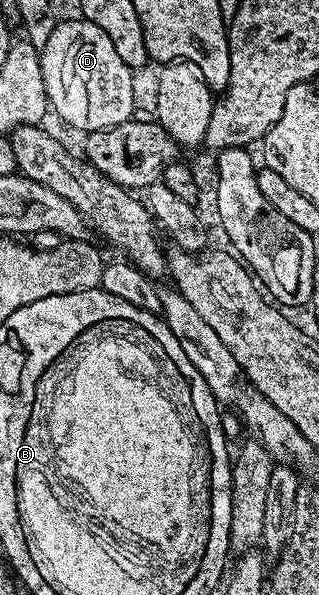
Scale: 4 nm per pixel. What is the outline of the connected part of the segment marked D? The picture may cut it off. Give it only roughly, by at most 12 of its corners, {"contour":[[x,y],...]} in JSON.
{"contour":[[80,16],[38,50],[48,105],[91,132],[133,117],[134,71]]}

